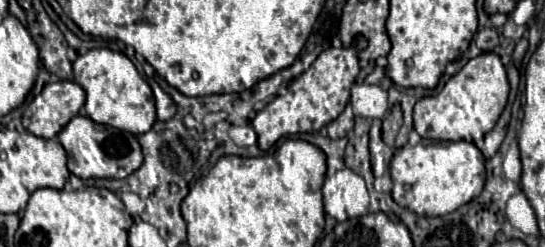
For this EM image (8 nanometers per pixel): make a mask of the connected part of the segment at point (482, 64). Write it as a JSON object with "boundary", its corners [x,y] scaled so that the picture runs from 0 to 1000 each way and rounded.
{"boundary":[[[886,211],[861,243],[802,389],[772,397],[761,421],[761,534],[787,567],[857,567],[886,591],[886,551],[912,502],[934,389],[934,324],[919,235],[908,211]]]}

